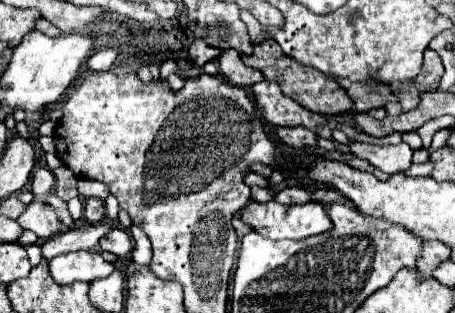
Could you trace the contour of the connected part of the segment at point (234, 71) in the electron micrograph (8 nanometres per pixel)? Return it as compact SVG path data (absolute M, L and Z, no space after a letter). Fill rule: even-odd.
M224 50L222 56L218 58L218 64L220 64L222 76L228 82L232 82L234 86L248 88L248 86L252 86L264 78L262 74L258 74L258 70L244 66L244 62L236 50Z

